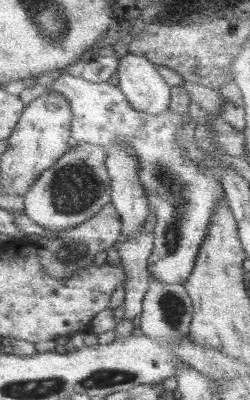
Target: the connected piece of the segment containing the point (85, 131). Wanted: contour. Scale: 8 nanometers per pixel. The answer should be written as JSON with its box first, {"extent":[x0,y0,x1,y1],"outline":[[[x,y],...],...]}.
{"extent":[47,73,226,284],"outline":[[[67,73],[48,79],[47,87],[70,102],[74,113],[71,136],[77,142],[103,146],[106,152],[113,142],[124,143],[135,150],[141,162],[141,181],[147,192],[150,212],[157,216],[149,272],[161,282],[185,284],[197,264],[202,242],[210,234],[214,211],[226,201],[223,183],[207,176],[201,170],[201,163],[196,165],[184,157],[186,144],[177,145],[180,128],[189,122],[188,114],[174,114],[169,109],[161,115],[134,110],[118,85],[94,84]]]}

